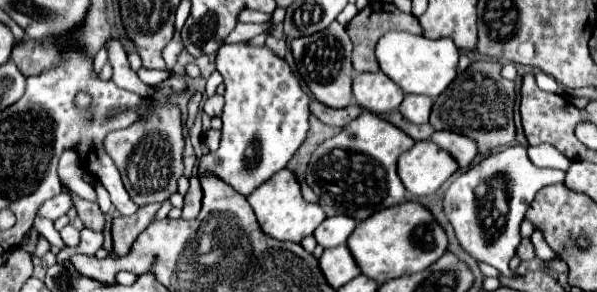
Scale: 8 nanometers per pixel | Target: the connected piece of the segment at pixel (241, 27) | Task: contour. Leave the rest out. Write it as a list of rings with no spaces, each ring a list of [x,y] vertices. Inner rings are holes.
[[[271,18],[269,21],[261,24],[245,24],[238,22],[233,31],[226,38],[225,43],[232,44],[249,40],[267,30],[270,24]]]

